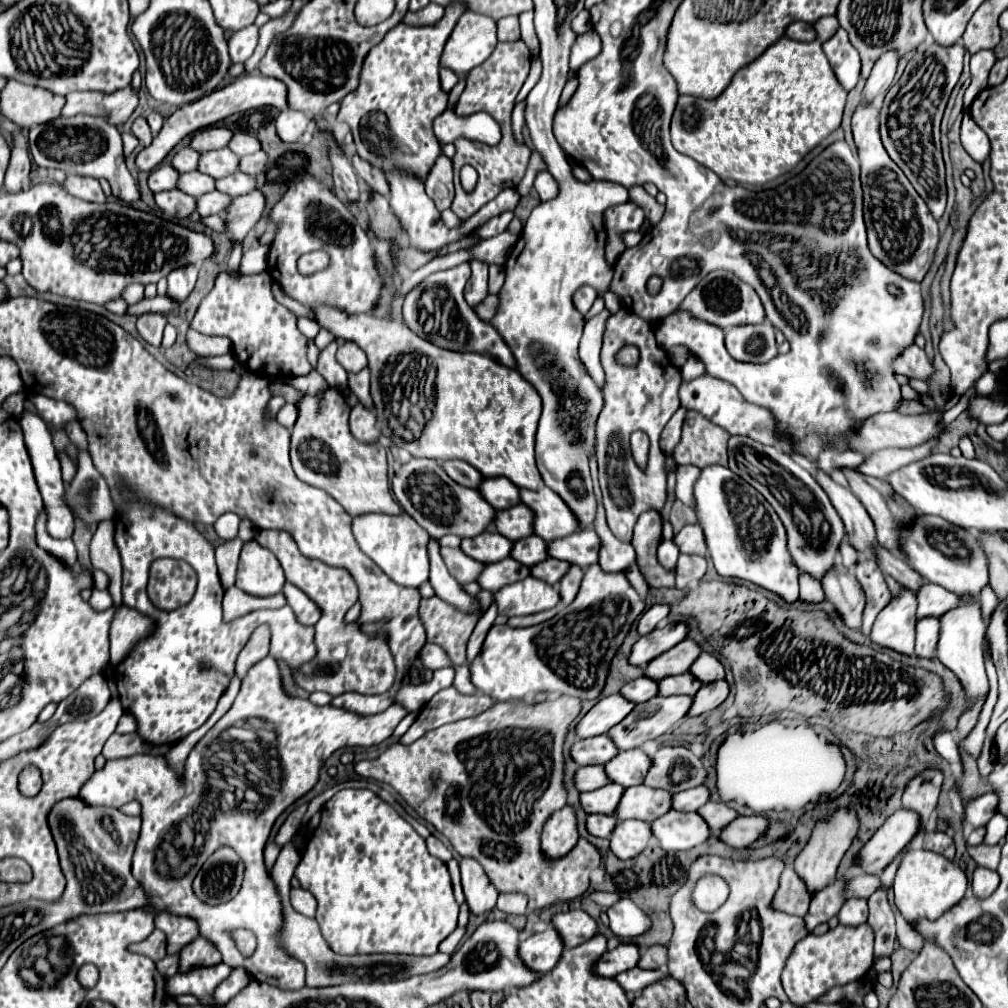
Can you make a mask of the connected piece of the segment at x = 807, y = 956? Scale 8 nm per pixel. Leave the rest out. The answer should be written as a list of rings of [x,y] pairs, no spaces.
[[[867,923],[859,927],[837,925],[825,935],[817,937],[809,933],[795,945],[791,959],[783,971],[783,989],[791,1003],[811,1003],[835,985],[847,985],[859,981],[873,963],[873,931]]]

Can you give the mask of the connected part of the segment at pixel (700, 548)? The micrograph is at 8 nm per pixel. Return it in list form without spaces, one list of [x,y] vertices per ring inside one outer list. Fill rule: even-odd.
[[[685,525],[679,533],[673,537],[675,545],[679,547],[679,553],[697,553],[705,555],[705,539],[701,525]]]

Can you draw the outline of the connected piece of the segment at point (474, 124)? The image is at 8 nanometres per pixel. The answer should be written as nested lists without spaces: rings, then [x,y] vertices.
[[[447,109],[443,115],[439,115],[435,119],[433,131],[435,131],[435,137],[439,139],[439,143],[453,143],[459,137],[465,137],[465,139],[495,145],[501,139],[497,121],[483,111],[461,117],[455,111]]]

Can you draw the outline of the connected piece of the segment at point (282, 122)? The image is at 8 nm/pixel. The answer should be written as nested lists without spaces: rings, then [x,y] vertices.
[[[289,109],[281,111],[281,115],[277,117],[277,133],[287,143],[299,141],[299,137],[311,125],[311,121],[313,119],[301,111],[289,111]]]

